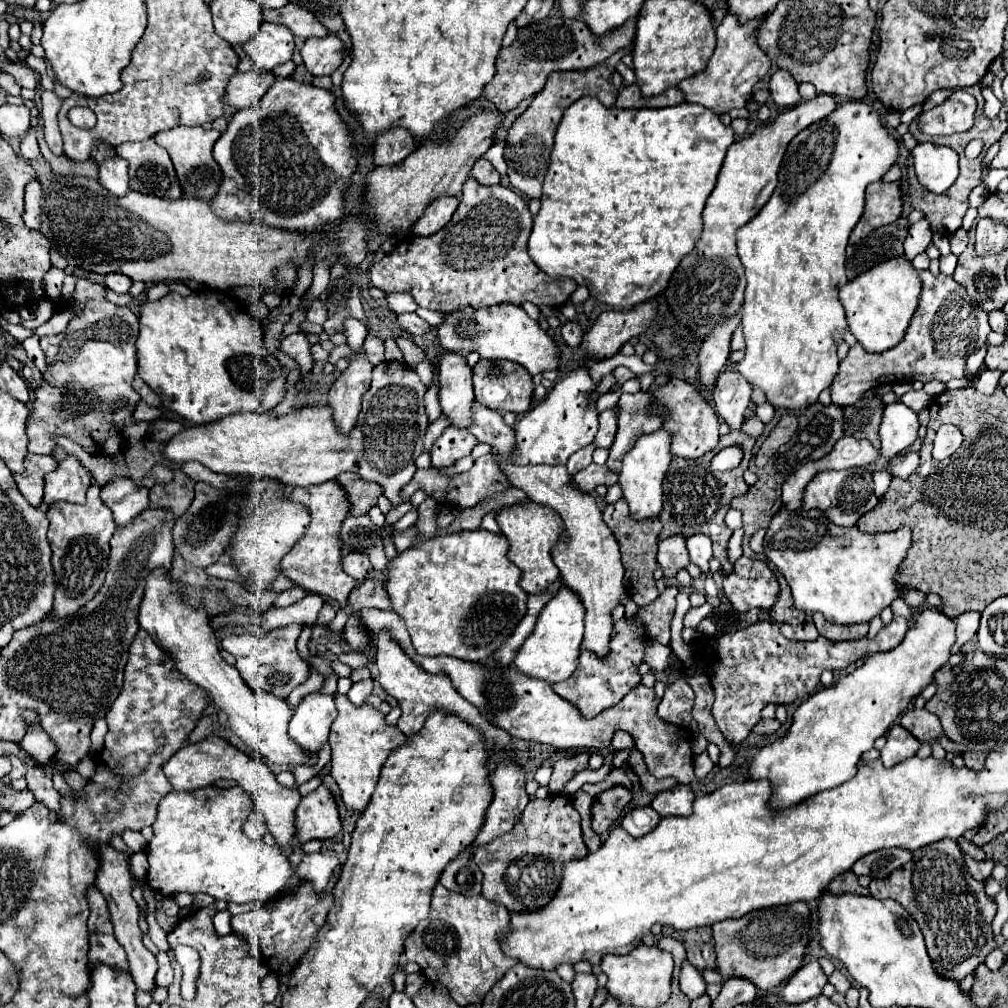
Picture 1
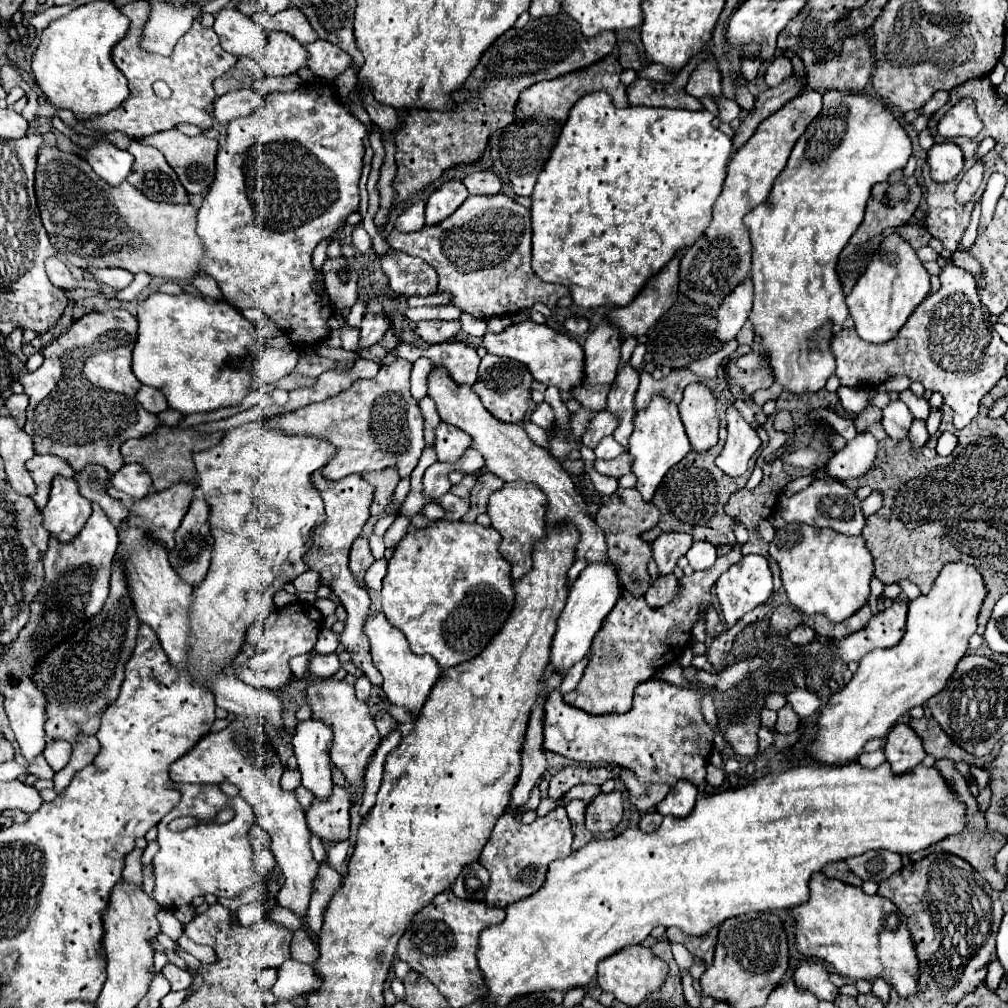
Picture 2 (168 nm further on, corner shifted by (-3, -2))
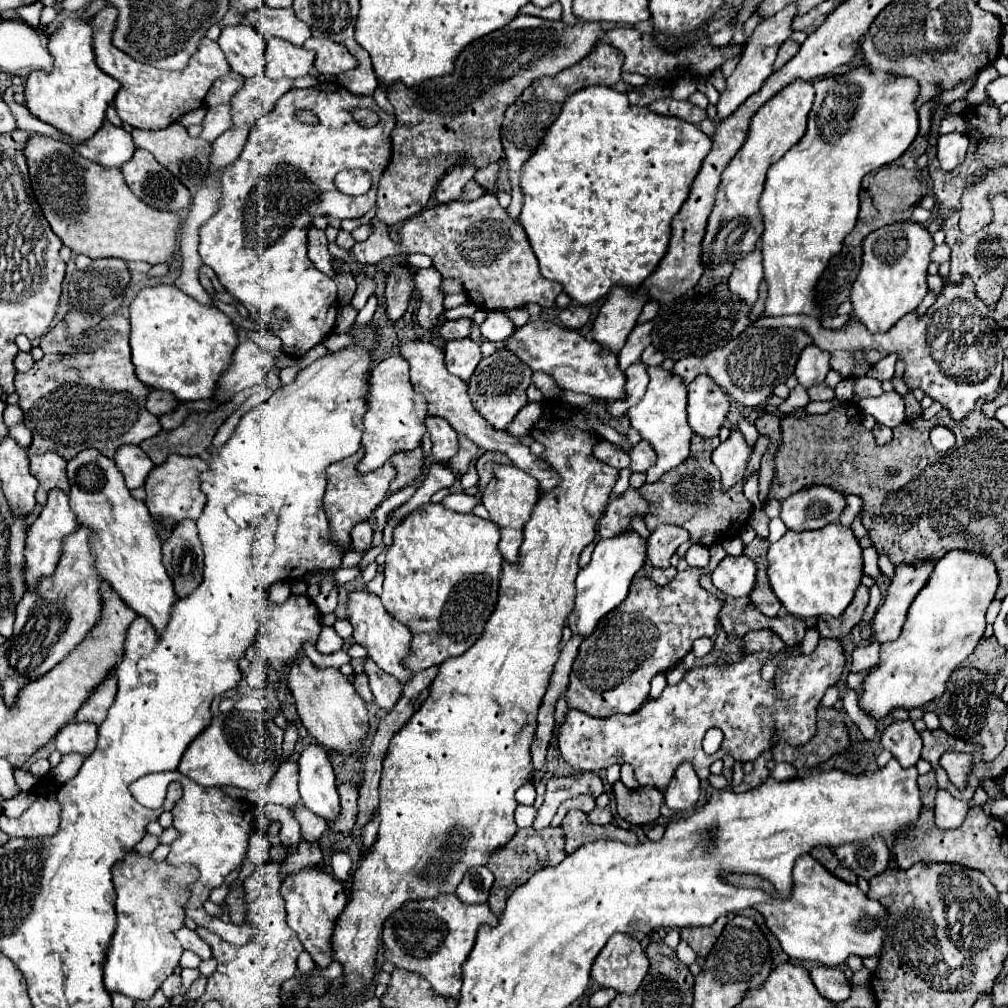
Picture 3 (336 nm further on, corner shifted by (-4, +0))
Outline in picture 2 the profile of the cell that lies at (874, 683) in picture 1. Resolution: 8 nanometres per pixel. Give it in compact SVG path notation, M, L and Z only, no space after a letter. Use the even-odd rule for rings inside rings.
M949 563L941 569L941 575L937 577L933 589L929 595L919 595L909 603L909 615L907 615L907 631L903 639L891 647L891 649L877 649L865 655L859 661L859 671L853 675L853 679L843 687L843 691L837 691L829 697L827 705L821 707L817 717L817 731L813 741L805 747L805 757L811 761L817 761L821 765L847 765L855 757L863 753L863 747L873 737L885 737L889 729L911 709L917 705L925 705L927 699L937 695L951 677L957 661L965 655L969 647L969 637L977 629L977 613L985 599L985 587L983 579L977 573L975 567L965 563Z

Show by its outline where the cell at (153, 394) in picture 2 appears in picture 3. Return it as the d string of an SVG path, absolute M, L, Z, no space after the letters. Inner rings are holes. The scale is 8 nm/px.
M152 389L150 395L148 395L148 399L146 399L146 409L150 413L154 413L156 417L166 415L166 413L172 413L176 407L178 407L176 397L172 393L166 393L166 391Z

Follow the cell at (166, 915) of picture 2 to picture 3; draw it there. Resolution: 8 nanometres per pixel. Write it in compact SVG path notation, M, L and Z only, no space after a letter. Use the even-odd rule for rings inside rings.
M182 927L182 929L176 931L176 939L182 943L184 949L196 953L200 959L210 959L210 957L212 957L210 947L208 947L200 937L198 937L196 931L190 931L188 927Z

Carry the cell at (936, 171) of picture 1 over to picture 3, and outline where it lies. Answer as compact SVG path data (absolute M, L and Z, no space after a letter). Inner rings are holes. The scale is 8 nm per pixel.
M948 133L938 137L938 161L944 171L956 169L966 157L968 137L964 133Z

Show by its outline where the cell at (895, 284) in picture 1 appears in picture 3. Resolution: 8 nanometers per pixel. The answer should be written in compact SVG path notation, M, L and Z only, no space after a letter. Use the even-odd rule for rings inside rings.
M898 221L872 231L862 241L862 267L852 285L854 315L870 333L884 333L906 313L912 313L928 293L926 271L934 249L932 235L916 221Z

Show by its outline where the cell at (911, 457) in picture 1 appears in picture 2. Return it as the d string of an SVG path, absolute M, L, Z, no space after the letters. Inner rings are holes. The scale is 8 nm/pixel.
M913 421L911 425L911 431L909 431L909 443L911 443L911 449L921 449L929 439L929 433L925 429L925 423L923 421Z

